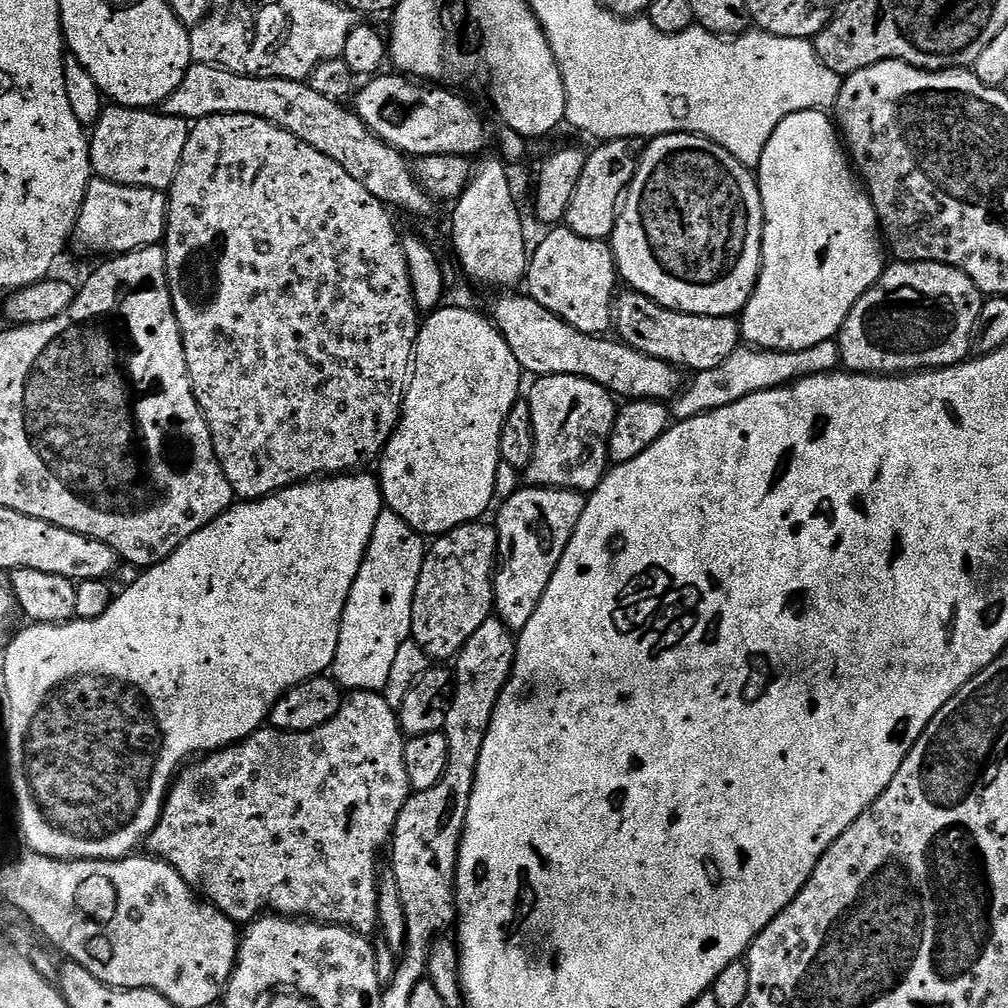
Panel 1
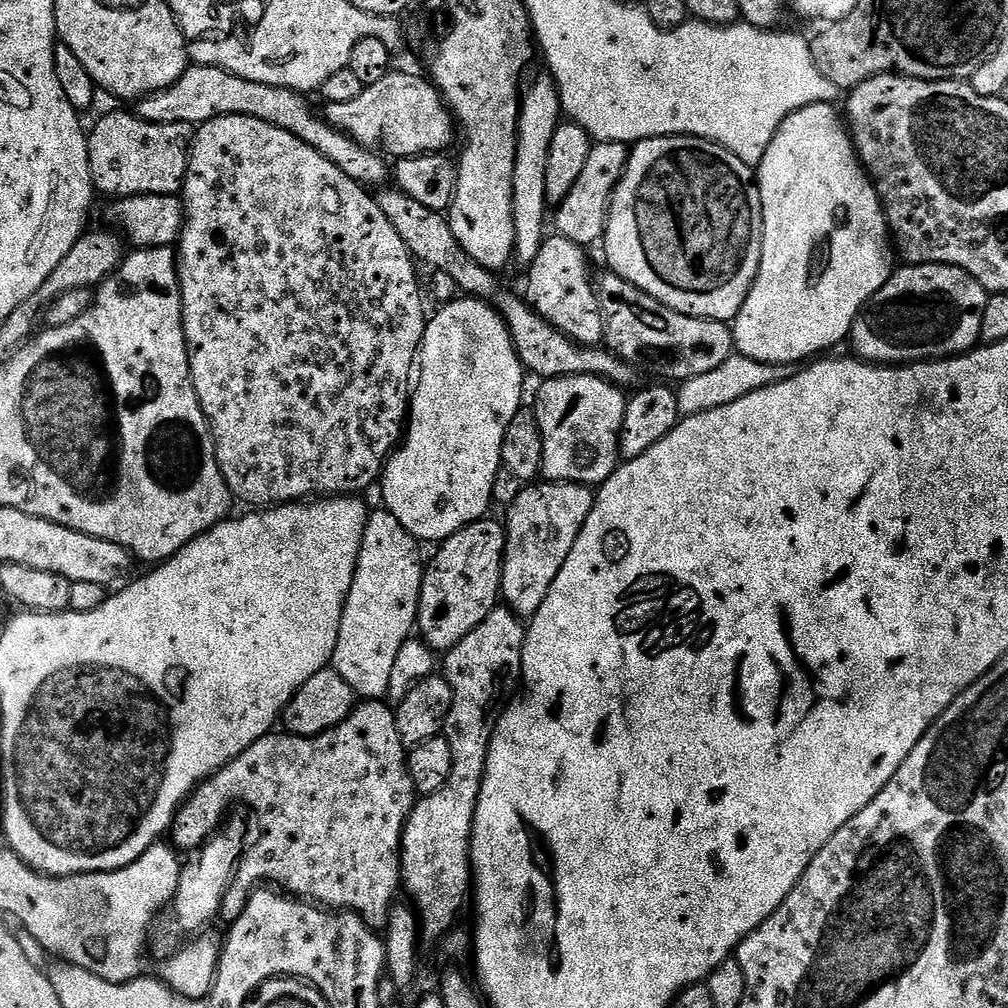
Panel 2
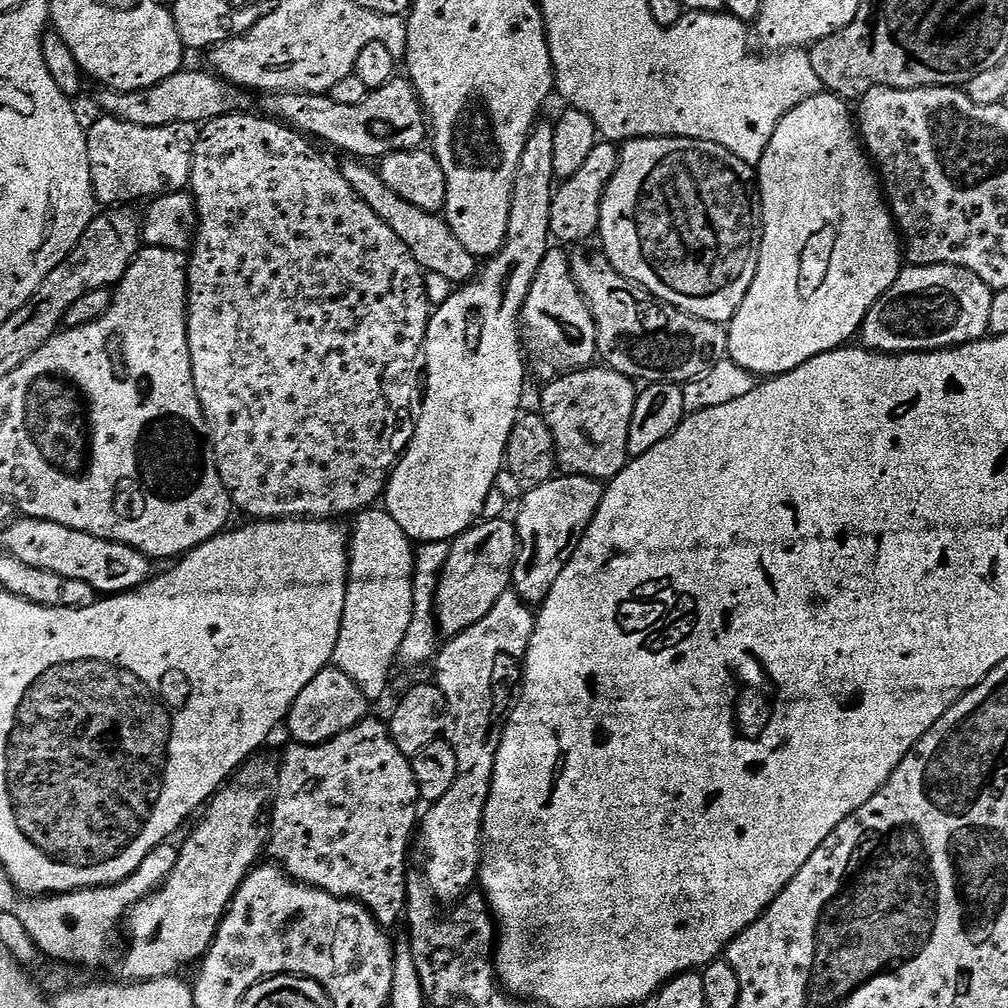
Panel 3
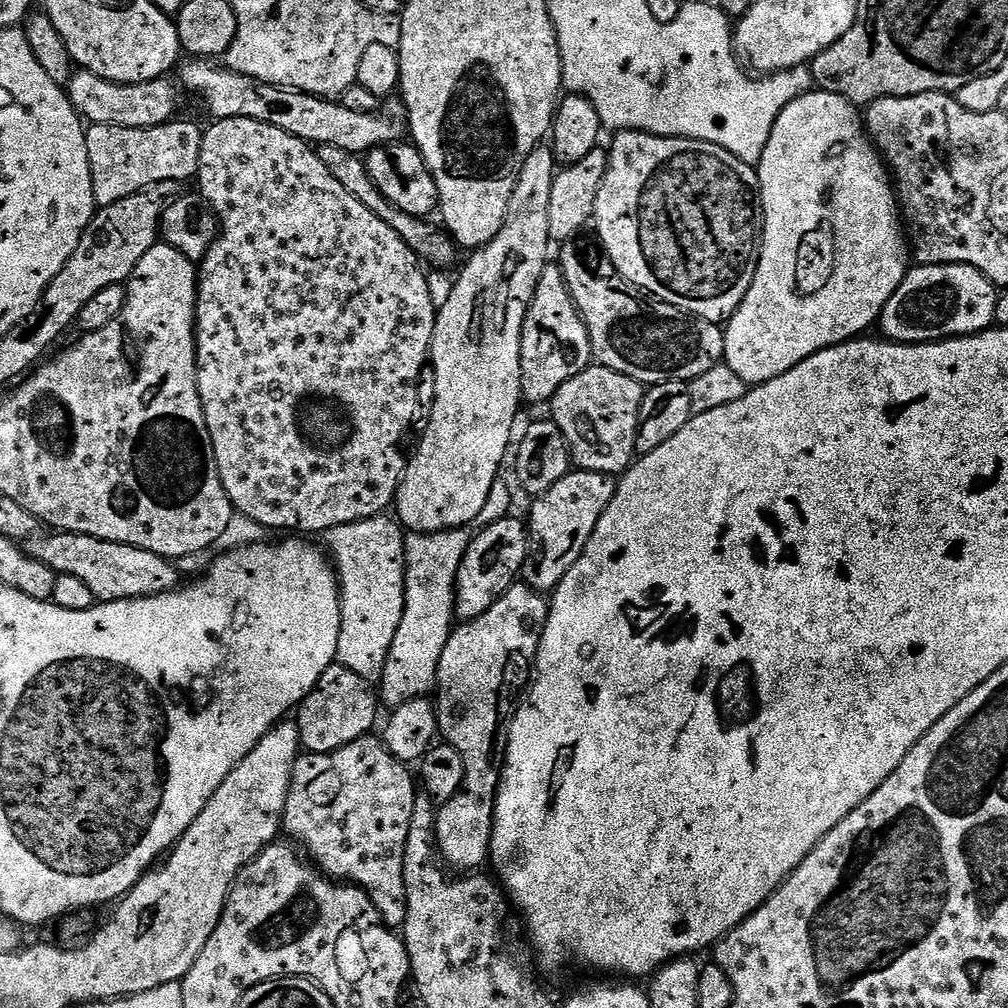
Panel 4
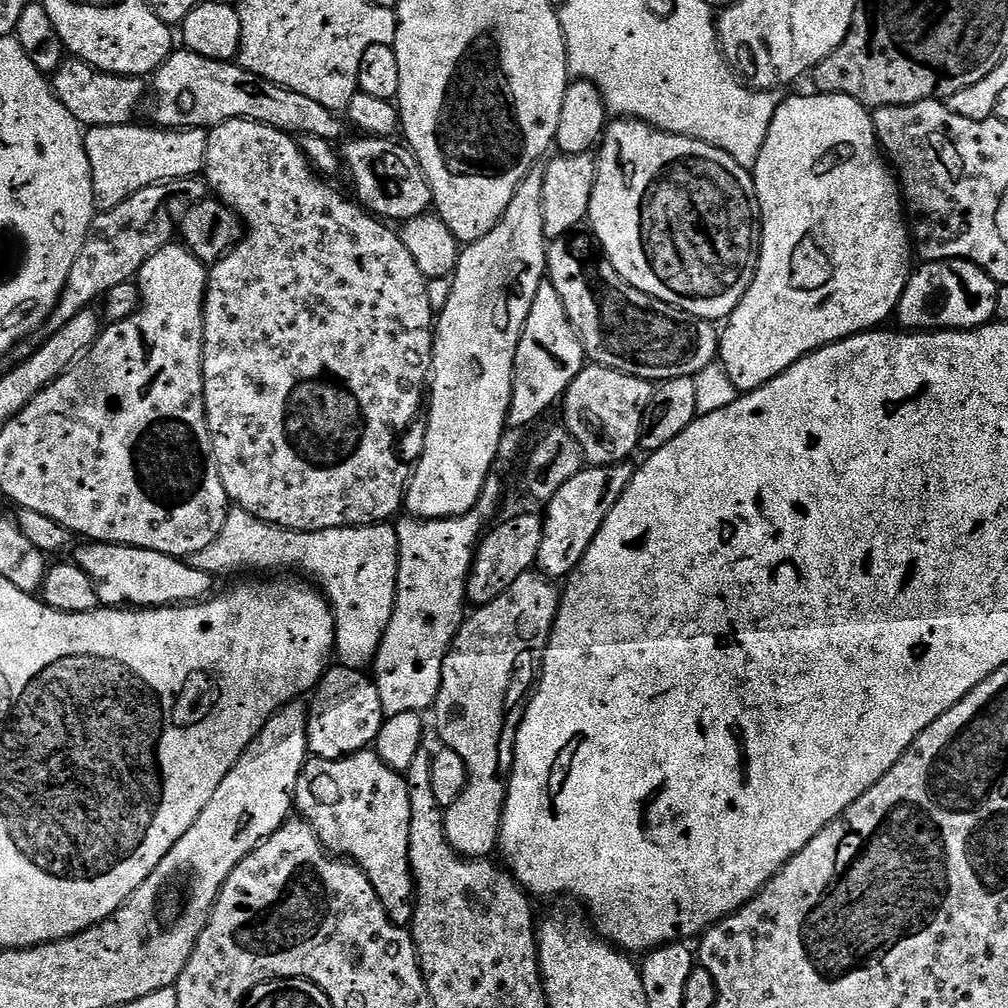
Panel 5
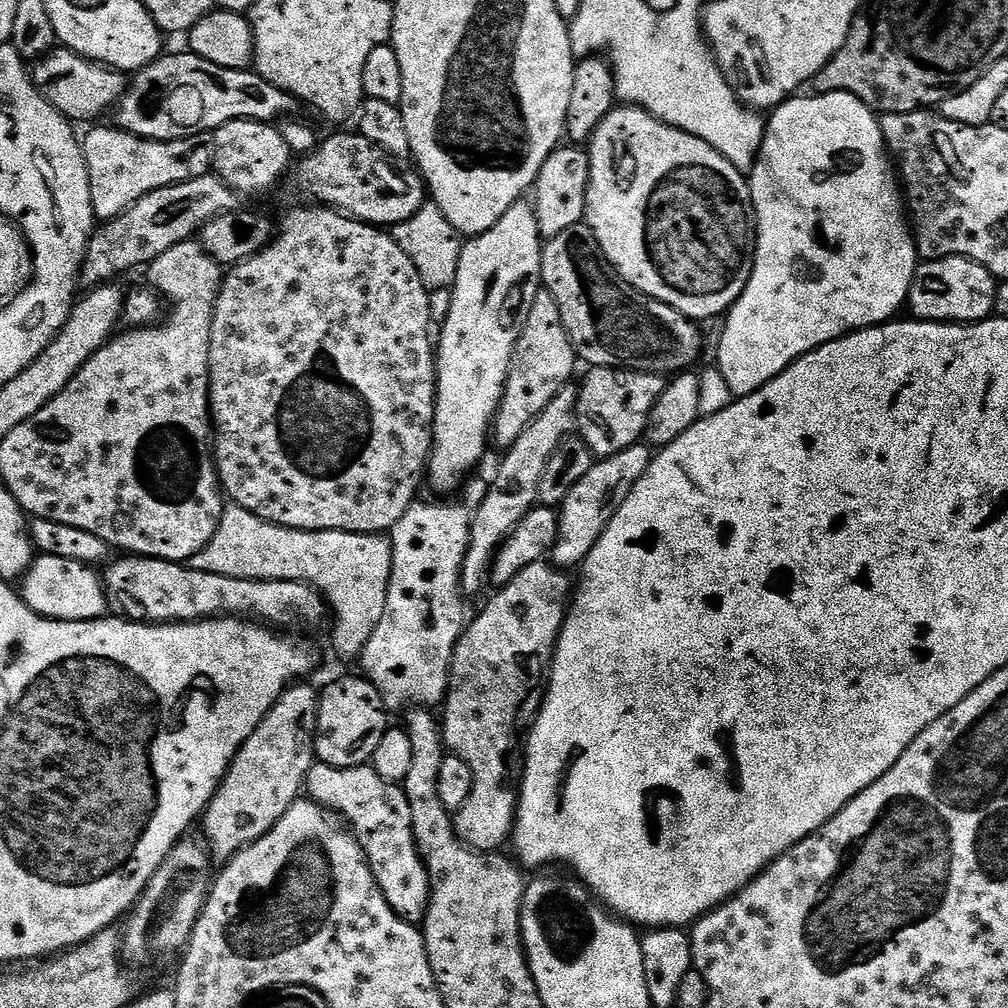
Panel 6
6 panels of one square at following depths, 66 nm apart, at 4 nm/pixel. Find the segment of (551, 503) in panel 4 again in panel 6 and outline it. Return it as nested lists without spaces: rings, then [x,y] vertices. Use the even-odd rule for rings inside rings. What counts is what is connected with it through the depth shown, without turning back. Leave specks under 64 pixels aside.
[[[641,442],[613,456],[597,459],[593,463],[590,474],[586,474],[586,478],[582,478],[582,482],[578,482],[578,486],[570,490],[564,503],[559,505],[560,529],[556,544],[550,553],[551,563],[564,570],[583,565],[590,550],[594,550],[598,538],[602,538],[606,526],[610,526],[610,518],[618,514],[618,506],[626,502],[638,478],[646,474],[653,455],[653,449],[647,443]]]

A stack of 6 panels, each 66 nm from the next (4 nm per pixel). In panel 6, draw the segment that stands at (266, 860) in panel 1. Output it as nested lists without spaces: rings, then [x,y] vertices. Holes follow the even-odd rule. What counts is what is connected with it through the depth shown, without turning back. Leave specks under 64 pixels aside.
[[[316,762],[308,772],[306,792],[317,804],[344,817],[347,827],[367,854],[372,873],[382,894],[386,894],[386,902],[390,902],[392,909],[406,922],[417,926],[423,925],[432,901],[432,887],[424,860],[420,856],[420,851],[416,849],[416,839],[410,822],[410,802],[406,802],[403,787],[391,784],[368,764],[357,768],[335,768]]]

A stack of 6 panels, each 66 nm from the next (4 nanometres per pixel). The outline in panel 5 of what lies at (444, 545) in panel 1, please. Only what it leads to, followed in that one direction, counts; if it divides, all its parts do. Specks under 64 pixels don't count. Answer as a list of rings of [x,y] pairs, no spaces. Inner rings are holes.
[[[524,512],[521,516],[512,516],[501,522],[497,528],[487,529],[486,535],[476,545],[475,556],[468,572],[467,599],[473,605],[489,604],[498,598],[498,594],[506,594],[510,585],[522,574],[535,565],[538,558],[538,546],[542,546],[544,533],[544,517],[532,512]]]

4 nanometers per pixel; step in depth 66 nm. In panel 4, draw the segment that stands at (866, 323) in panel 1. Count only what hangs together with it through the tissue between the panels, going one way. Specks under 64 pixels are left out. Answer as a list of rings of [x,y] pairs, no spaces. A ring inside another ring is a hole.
[[[922,264],[909,267],[902,286],[894,290],[878,321],[883,339],[896,344],[931,344],[953,336],[987,332],[996,318],[997,285],[974,266],[965,264]]]

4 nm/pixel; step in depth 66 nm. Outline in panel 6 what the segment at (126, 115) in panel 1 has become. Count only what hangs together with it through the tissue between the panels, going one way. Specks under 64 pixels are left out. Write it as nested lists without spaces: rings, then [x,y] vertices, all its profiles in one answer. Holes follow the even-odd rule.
[[[92,126],[88,133],[83,133],[82,147],[84,149],[84,157],[86,158],[86,170],[90,174],[90,198],[92,199],[92,209],[96,215],[97,221],[103,222],[106,220],[113,220],[118,214],[122,214],[134,202],[138,202],[138,198],[142,198],[146,194],[150,194],[150,190],[162,190],[166,186],[174,186],[181,184],[187,180],[193,180],[199,176],[207,176],[213,171],[212,159],[216,156],[216,142],[211,135],[201,134],[199,136],[188,136],[184,140],[144,140],[140,136],[135,136],[129,132],[124,132],[115,126],[109,128],[96,128],[100,126]]]

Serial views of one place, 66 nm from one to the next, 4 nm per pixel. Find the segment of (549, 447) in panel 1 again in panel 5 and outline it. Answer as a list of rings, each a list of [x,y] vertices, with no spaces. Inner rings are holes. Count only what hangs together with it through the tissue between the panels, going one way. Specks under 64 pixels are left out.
[[[593,363],[585,366],[578,378],[570,382],[562,401],[562,424],[578,442],[589,465],[601,468],[607,464],[622,464],[632,451],[635,453],[639,449],[642,418],[646,414],[646,406],[650,406],[653,391],[651,380]]]

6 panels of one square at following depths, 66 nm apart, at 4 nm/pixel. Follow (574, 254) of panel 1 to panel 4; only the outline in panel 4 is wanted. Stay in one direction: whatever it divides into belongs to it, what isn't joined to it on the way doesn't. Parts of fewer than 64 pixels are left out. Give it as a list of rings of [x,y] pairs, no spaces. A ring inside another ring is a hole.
[[[549,262],[538,278],[534,298],[524,316],[520,343],[520,395],[532,404],[547,405],[552,395],[570,378],[582,374],[592,363],[590,334],[570,298],[559,263]]]

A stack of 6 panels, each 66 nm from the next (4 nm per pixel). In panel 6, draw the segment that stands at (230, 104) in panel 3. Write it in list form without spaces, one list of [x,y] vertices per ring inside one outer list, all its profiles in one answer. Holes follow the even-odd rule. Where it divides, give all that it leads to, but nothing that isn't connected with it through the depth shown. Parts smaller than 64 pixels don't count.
[[[63,46],[53,48],[47,56],[35,61],[31,65],[30,75],[34,86],[46,98],[46,102],[50,102],[50,106],[57,108],[65,118],[73,122],[96,122],[103,112],[111,113],[130,83],[125,73],[109,68],[106,64],[87,60],[85,56],[79,56],[77,52],[71,52]]]

